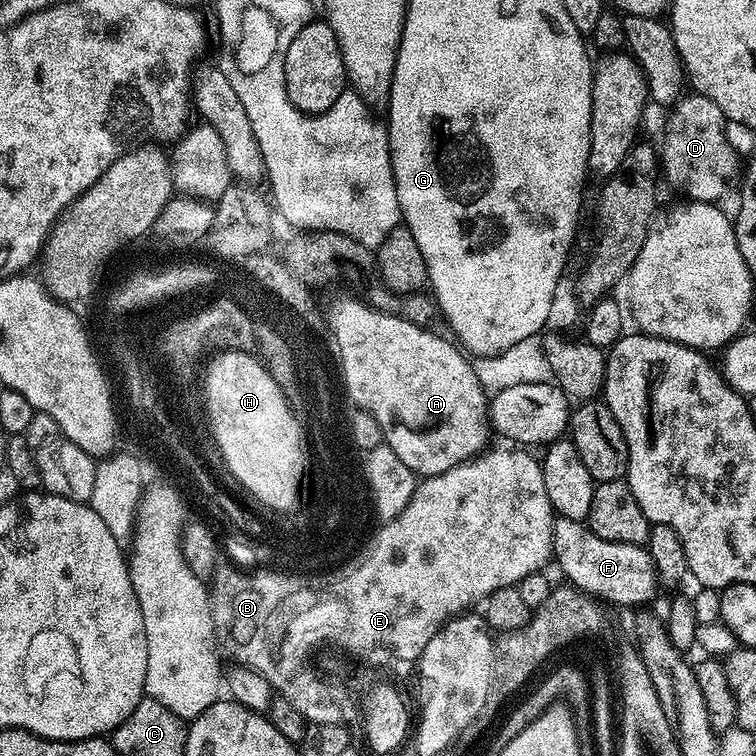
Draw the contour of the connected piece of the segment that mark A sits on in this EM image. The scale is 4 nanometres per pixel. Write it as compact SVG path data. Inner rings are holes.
M352 294L338 297L329 306L328 328L332 331L333 338L336 339L336 352L340 355L340 368L344 371L344 388L348 391L349 398L356 403L355 407L357 409L369 412L373 419L378 422L378 426L384 435L384 443L390 446L390 450L394 450L394 454L398 454L398 458L402 458L402 462L406 462L406 466L411 472L416 473L417 477L437 476L454 466L463 464L466 460L479 457L483 453L480 451L483 450L488 436L490 437L490 425L488 422L490 400L483 386L479 384L478 378L475 377L472 369L473 361L451 339L448 339L449 341L443 340L442 337L435 336L432 330L428 328L419 328L418 325L406 322L402 318L380 312Z

